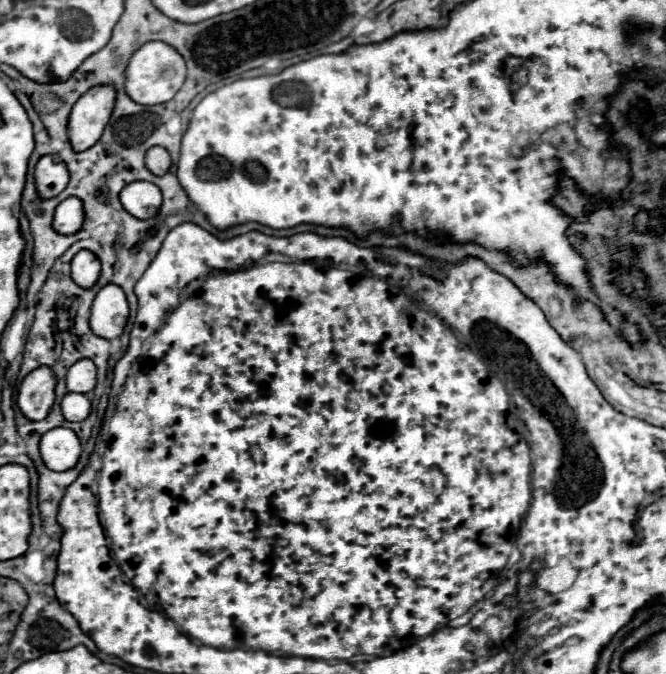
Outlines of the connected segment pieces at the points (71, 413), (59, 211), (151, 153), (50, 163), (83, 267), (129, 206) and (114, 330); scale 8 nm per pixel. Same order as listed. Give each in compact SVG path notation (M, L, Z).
M68 392L64 398L62 398L62 414L66 420L70 422L80 422L88 416L90 412L90 400L86 394L74 394L74 392Z
M72 196L72 198L66 198L64 202L60 202L56 206L52 228L58 234L74 234L74 232L78 232L82 228L82 222L84 222L82 202Z
M152 146L152 148L146 152L144 164L146 164L146 168L148 168L152 174L162 176L162 174L168 172L168 168L170 168L172 162L170 162L170 154L166 152L166 148L162 148L162 146Z
M42 156L34 170L34 182L36 182L36 194L46 200L58 196L68 182L70 174L66 170L66 164L58 156Z
M80 250L72 258L72 280L82 288L90 288L96 284L98 276L100 276L98 258L90 250Z
M130 182L122 188L120 202L136 218L154 218L162 204L162 192L152 182Z
M116 284L104 286L90 308L90 330L100 338L118 338L128 320L128 300Z

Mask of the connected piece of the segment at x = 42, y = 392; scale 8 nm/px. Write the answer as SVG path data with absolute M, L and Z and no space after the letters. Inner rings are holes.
M42 366L30 372L18 388L16 404L20 412L32 422L46 418L48 410L54 404L54 386L56 386L56 378L50 368Z

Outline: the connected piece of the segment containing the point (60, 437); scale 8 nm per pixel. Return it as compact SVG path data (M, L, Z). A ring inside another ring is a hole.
M54 428L40 440L40 456L50 470L70 470L80 458L82 446L70 428Z

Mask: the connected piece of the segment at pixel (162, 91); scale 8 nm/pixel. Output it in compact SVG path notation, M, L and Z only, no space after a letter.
M154 40L154 42L146 42L142 44L128 60L126 64L126 72L124 72L124 88L126 94L136 102L136 104L144 104L144 106L152 106L152 104L162 104L174 98L174 94L182 88L184 80L186 80L186 62L184 58L166 42Z

